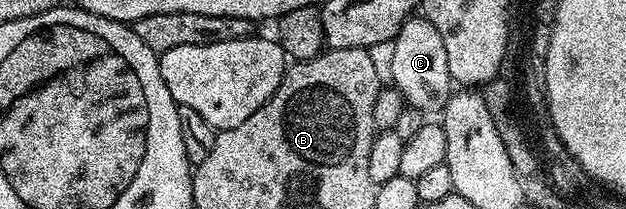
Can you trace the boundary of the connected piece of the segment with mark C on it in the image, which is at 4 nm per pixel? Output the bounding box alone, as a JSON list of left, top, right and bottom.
[391,17,454,113]

